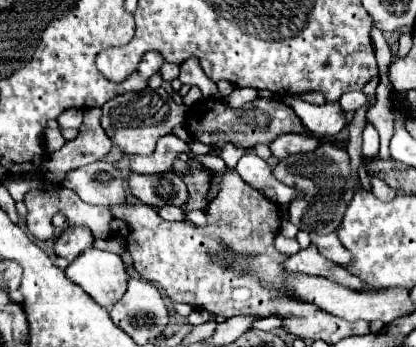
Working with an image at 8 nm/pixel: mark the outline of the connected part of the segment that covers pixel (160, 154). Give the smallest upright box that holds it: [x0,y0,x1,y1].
[129,136,191,174]

